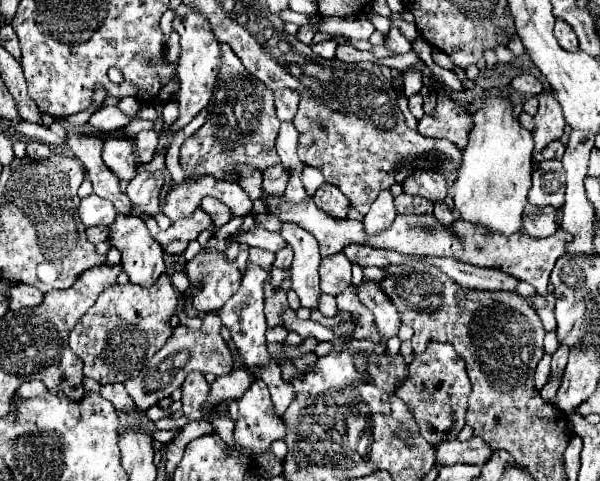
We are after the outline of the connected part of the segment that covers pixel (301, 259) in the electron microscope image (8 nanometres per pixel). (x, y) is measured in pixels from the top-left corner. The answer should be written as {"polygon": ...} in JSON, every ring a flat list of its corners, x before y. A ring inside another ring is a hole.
{"polygon":[[283,222,281,236,285,238,287,244,293,246,295,260,291,264,291,280,293,280,293,290,297,292,301,306,315,310,319,306,321,298,321,288,319,288,319,244,315,238,299,228,297,224]]}

